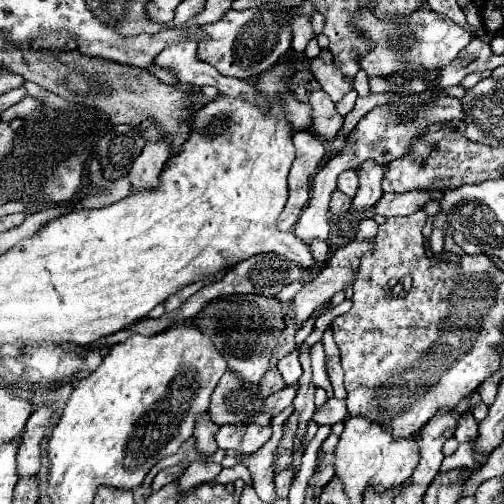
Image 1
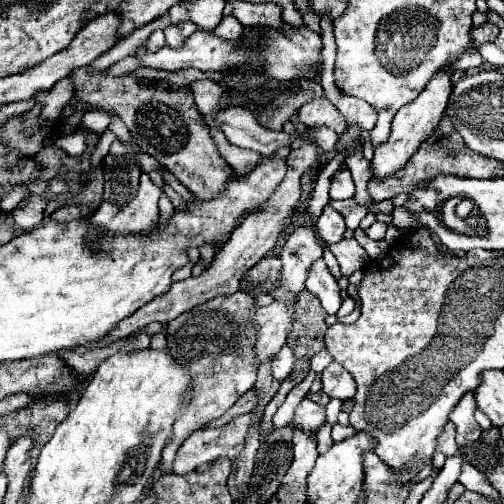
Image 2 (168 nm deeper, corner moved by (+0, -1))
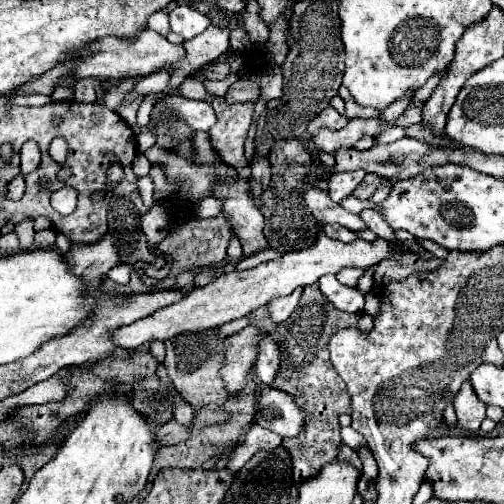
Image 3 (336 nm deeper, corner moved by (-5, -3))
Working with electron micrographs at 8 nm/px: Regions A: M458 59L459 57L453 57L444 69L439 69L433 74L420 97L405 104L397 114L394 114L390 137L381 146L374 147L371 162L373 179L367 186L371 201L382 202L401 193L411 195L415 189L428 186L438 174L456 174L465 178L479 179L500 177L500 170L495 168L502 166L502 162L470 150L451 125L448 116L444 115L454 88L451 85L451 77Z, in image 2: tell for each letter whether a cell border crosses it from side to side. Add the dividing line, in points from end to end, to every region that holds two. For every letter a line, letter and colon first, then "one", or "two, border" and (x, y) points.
A: two, border (444, 115), (436, 128), (395, 172), (382, 179), (372, 179)

